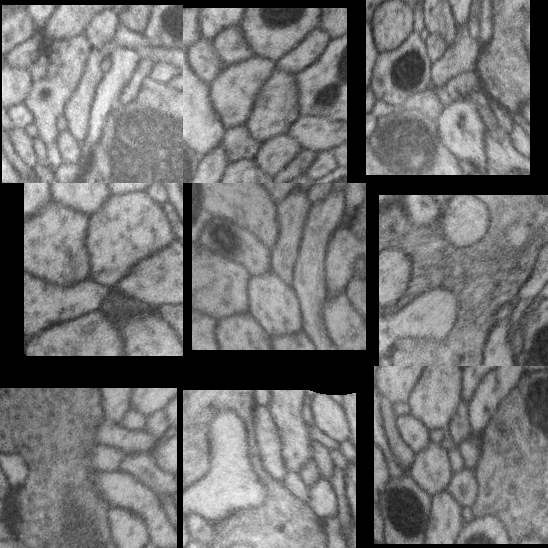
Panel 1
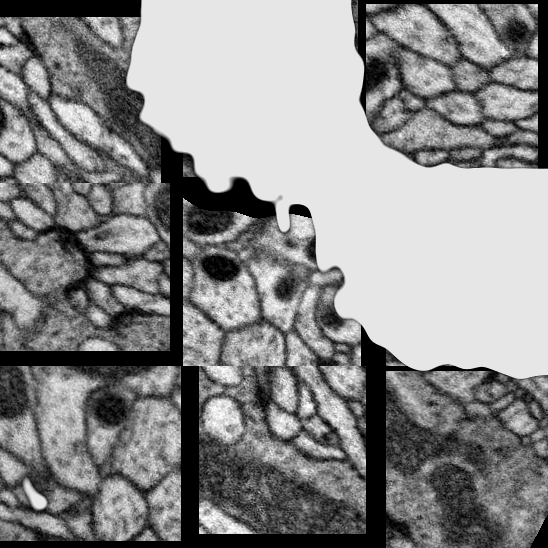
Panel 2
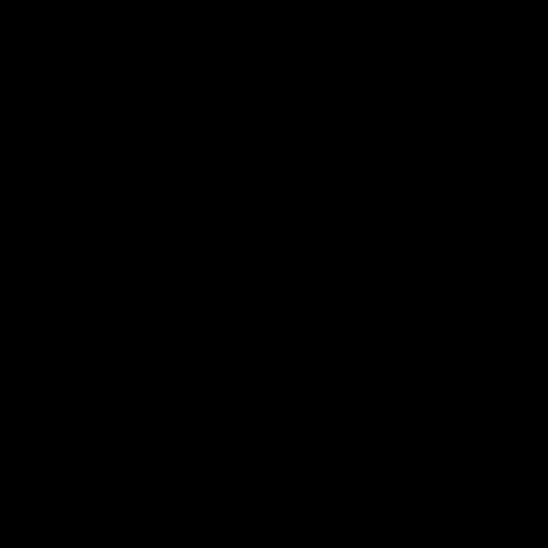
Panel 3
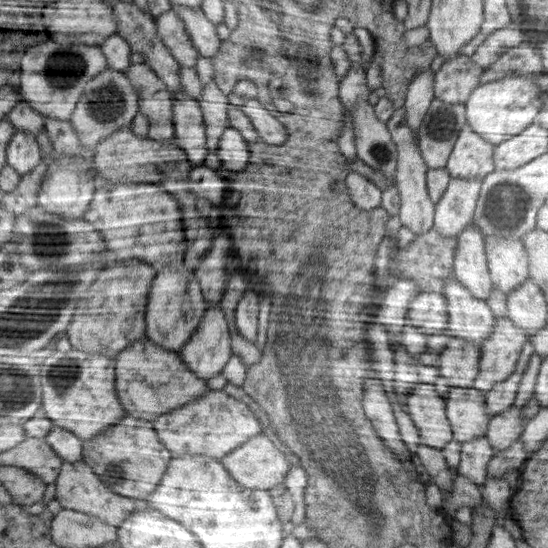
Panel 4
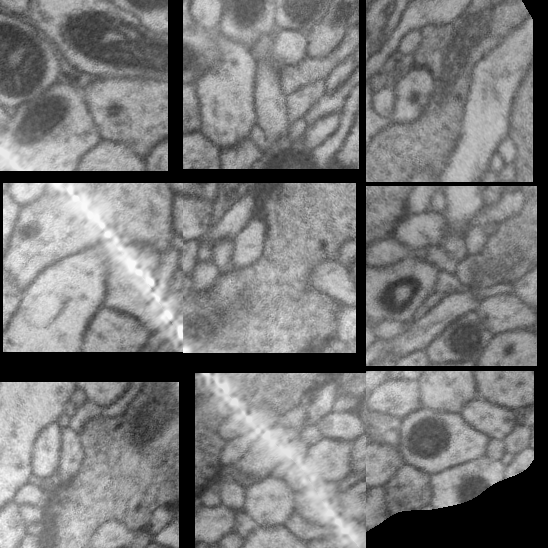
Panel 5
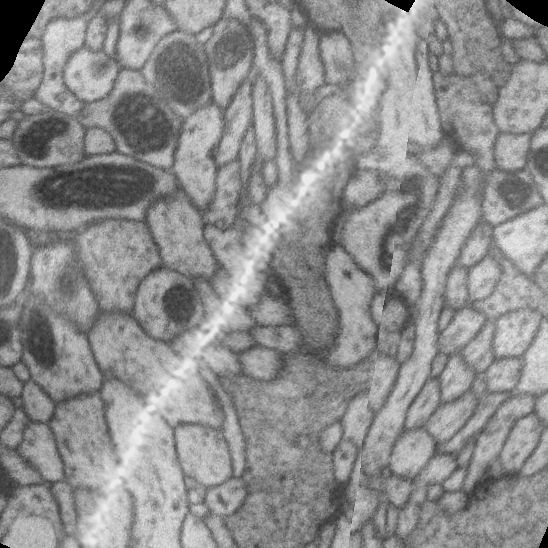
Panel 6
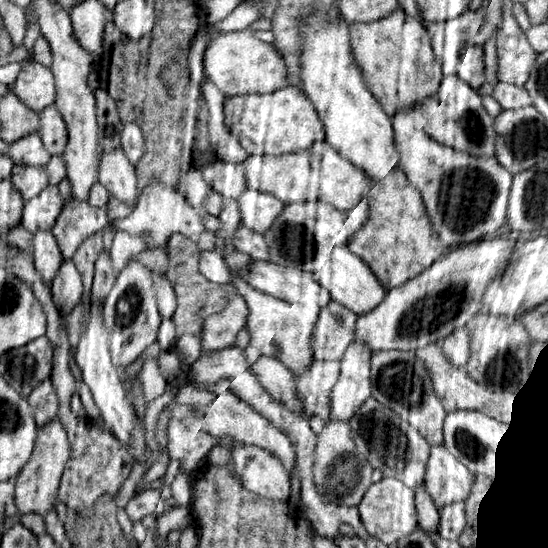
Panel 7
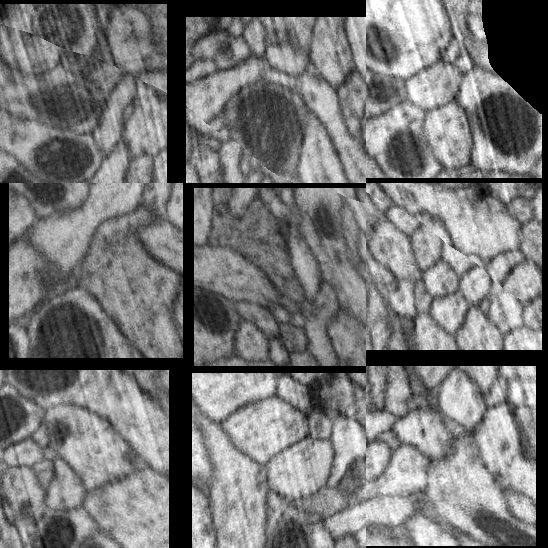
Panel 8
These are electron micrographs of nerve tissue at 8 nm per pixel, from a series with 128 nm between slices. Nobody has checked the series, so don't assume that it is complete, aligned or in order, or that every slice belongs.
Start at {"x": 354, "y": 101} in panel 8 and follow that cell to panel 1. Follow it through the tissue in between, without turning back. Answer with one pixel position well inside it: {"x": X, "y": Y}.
{"x": 433, "y": 468}

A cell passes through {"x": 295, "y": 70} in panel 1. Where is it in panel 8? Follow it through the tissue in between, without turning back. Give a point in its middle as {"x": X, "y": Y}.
{"x": 438, "y": 86}

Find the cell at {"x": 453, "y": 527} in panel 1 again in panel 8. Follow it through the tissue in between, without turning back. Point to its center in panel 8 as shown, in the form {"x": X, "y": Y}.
{"x": 395, "y": 141}

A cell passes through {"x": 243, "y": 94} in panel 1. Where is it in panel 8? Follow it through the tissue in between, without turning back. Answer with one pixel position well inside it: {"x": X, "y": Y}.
{"x": 441, "y": 280}

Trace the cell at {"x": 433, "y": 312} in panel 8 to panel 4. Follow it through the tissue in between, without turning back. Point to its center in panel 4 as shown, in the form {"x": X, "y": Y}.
{"x": 472, "y": 320}

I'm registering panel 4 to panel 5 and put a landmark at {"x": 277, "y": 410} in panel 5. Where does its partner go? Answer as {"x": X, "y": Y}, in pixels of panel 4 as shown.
{"x": 395, "y": 359}

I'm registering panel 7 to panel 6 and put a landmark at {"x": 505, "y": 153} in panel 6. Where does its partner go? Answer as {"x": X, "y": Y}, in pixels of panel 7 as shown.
{"x": 44, "y": 417}

